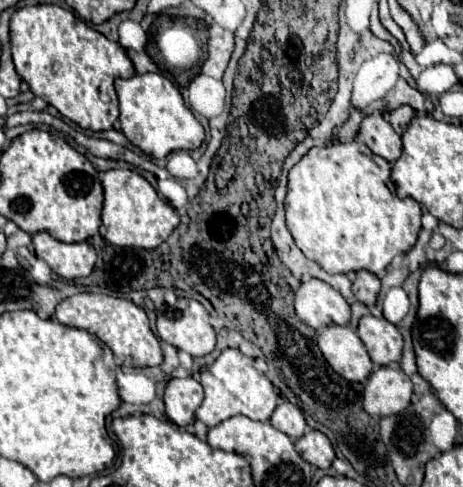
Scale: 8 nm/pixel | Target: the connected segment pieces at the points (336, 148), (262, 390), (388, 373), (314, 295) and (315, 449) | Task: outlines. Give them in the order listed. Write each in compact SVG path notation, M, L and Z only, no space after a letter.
M332 143L328 147L312 147L288 175L288 195L284 201L288 231L300 251L316 261L326 273L350 271L384 271L396 255L408 253L420 233L422 209L414 199L398 199L390 181L390 163L374 155L364 143Z
M224 349L214 361L214 365L202 371L200 383L204 387L204 401L196 409L196 419L200 417L200 421L208 427L216 427L218 423L234 415L246 415L256 421L268 421L280 399L270 379L254 367L254 359L242 355L238 349Z
M376 367L364 387L364 409L372 417L398 415L410 405L412 381L402 369Z
M310 279L296 291L296 315L312 329L324 329L328 323L348 325L352 311L346 299L320 279Z
M306 431L296 443L296 451L314 467L318 469L328 469L332 465L332 459L336 457L334 455L334 449L332 449L332 443L330 439L320 433L320 431Z

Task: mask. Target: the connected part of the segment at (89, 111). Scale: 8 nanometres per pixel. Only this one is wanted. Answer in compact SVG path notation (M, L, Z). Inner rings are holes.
M34 5L22 7L12 15L10 21L10 39L12 39L12 57L16 65L16 73L22 81L30 85L30 91L42 97L48 105L56 107L60 115L78 123L82 129L90 131L108 131L114 127L118 119L118 99L114 93L114 79L132 77L134 65L126 51L106 39L102 33L88 27L82 19L78 19L70 9L58 5Z

